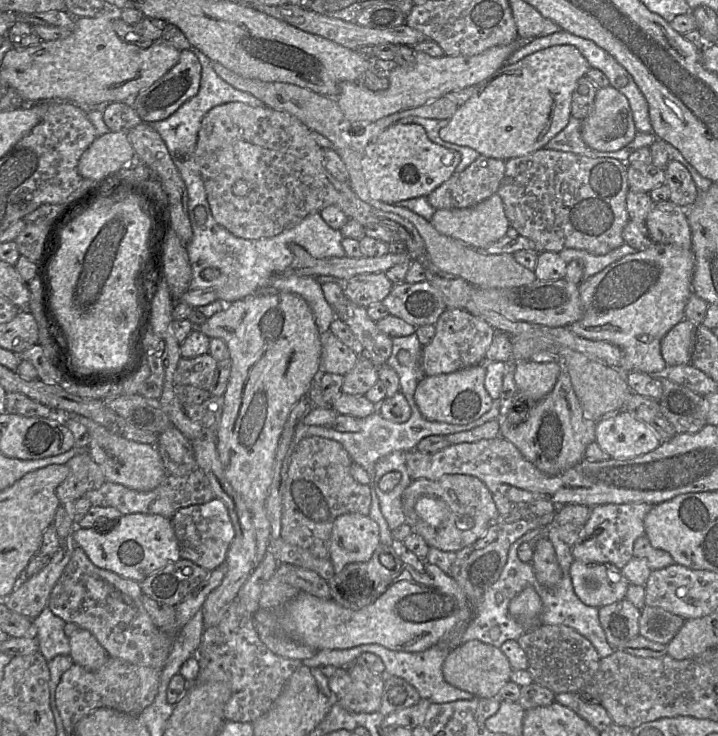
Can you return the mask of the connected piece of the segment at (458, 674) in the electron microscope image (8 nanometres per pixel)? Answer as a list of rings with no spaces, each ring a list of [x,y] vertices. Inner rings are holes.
[[[470,640],[454,648],[443,664],[444,679],[451,685],[474,694],[491,698],[510,681],[513,668],[500,648],[479,640]]]

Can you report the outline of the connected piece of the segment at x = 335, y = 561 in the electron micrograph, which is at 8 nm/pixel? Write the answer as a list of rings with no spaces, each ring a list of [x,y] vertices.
[[[359,513],[337,517],[330,535],[329,559],[335,574],[351,563],[368,561],[380,544],[379,526]]]

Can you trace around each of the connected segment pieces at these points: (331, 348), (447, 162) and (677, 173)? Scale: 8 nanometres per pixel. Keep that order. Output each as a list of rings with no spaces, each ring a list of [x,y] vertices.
[[[332,332],[321,334],[320,368],[322,373],[345,375],[355,366],[359,355]]]
[[[395,123],[368,143],[361,166],[372,198],[395,205],[428,196],[455,173],[460,161],[459,152],[432,142],[421,125]]]
[[[670,160],[664,168],[665,183],[670,190],[669,201],[687,209],[700,193],[687,168],[678,161]]]

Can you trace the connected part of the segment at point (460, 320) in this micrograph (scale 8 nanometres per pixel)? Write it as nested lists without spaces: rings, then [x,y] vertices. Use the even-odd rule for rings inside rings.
[[[446,309],[435,323],[435,335],[432,341],[422,349],[425,375],[447,374],[486,363],[486,351],[497,332],[499,331],[486,321],[472,315],[465,309]]]

